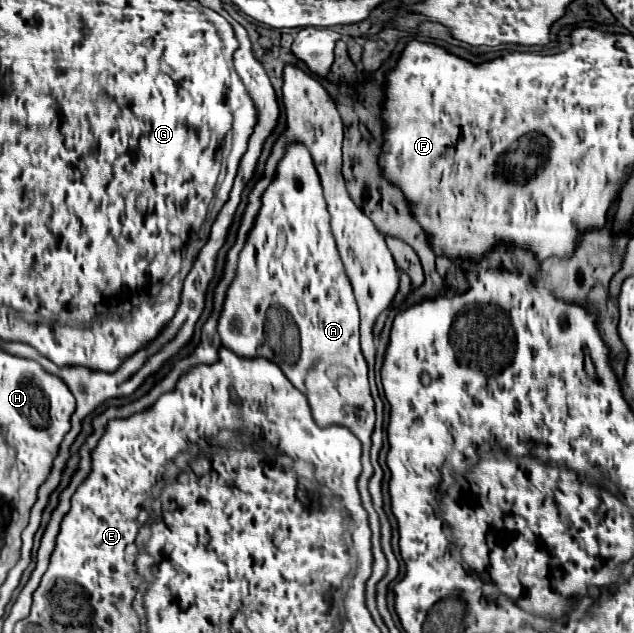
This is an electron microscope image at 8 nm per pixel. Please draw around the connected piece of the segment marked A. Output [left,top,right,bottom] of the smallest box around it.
[217,141,387,613]

